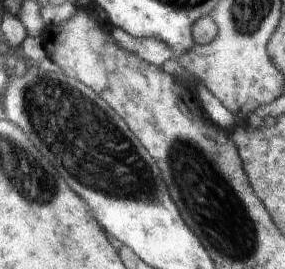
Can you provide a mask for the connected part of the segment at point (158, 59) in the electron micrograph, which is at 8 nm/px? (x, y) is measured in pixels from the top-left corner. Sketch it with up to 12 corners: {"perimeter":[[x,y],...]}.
{"perimeter":[[111,26],[115,42],[162,66],[176,53],[154,36],[133,38]]}

